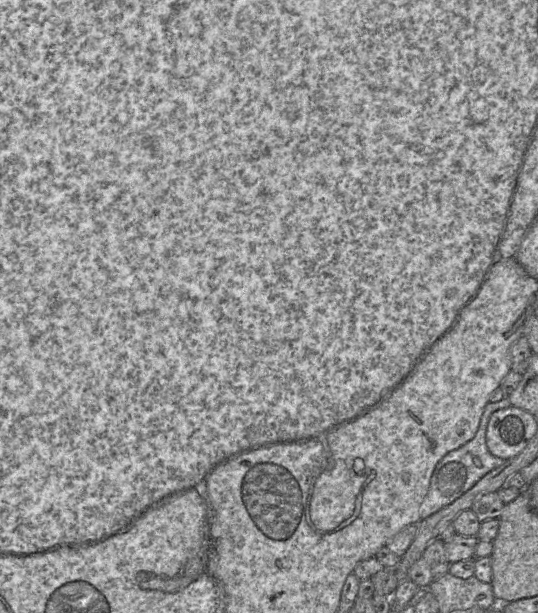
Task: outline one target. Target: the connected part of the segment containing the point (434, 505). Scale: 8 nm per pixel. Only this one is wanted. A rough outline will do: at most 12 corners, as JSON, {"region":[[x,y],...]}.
{"region":[[506,397],[484,408],[475,436],[436,465],[421,504],[425,519],[507,459],[490,453],[486,429]]}

